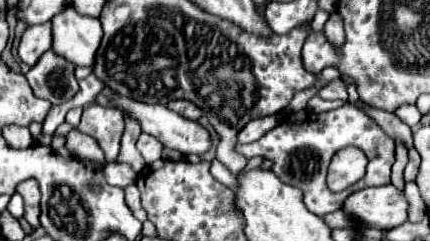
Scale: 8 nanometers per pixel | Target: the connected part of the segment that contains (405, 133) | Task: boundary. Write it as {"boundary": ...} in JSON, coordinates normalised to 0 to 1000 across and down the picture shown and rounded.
{"boundary":[[[830,415],[826,440],[840,448],[867,506],[877,506],[881,531],[886,531],[905,573],[937,589],[942,614],[960,614],[960,548],[956,548],[956,531],[951,531],[942,506],[933,506],[919,473],[895,465],[895,456],[881,456],[881,448],[872,448],[872,440],[858,440],[858,432],[849,432],[844,415]]]}

